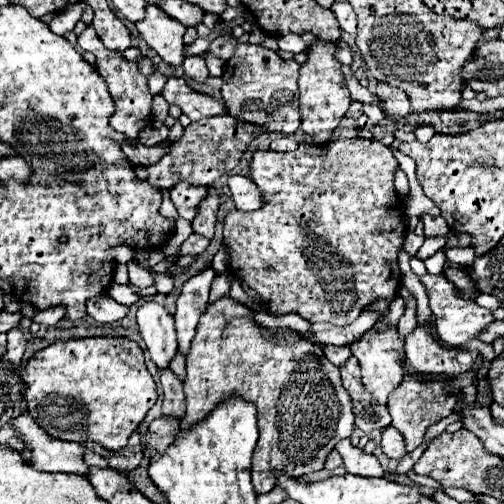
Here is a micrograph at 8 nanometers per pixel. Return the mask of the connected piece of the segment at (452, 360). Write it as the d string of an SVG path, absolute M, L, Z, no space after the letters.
M423 326L405 336L405 352L409 374L445 374L447 378L471 370L479 356L479 352L441 348Z

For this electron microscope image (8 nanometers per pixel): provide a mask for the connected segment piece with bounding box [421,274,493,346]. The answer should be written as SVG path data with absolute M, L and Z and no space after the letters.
M423 276L421 278L421 284L425 286L427 290L427 296L429 296L429 308L433 312L433 318L435 318L435 330L439 334L439 338L449 344L449 346L459 346L459 344L465 344L473 338L477 338L477 334L487 326L491 324L493 316L491 316L491 310L487 308L481 308L479 304L475 304L473 300L465 300L465 298L459 298L457 292L455 292L455 286L443 276Z

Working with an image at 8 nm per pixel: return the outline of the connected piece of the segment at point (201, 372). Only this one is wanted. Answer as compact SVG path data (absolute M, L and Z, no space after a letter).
M221 298L207 308L207 312L201 316L197 334L187 354L187 380L185 380L187 414L181 422L183 430L193 428L201 420L205 420L217 404L231 398L233 394L255 404L259 440L253 452L253 486L257 494L271 492L273 486L277 484L279 472L297 478L321 470L327 454L335 448L335 444L343 438L349 438L353 432L351 398L341 384L339 368L325 358L323 350L311 344L309 340L303 340L293 334L289 334L283 344L261 338L261 332L263 328L253 322L251 312L233 298Z

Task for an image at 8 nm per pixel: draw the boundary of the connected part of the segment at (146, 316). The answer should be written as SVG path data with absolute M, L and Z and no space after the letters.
M149 300L137 310L137 324L155 366L169 368L171 358L177 354L173 316L161 304Z

